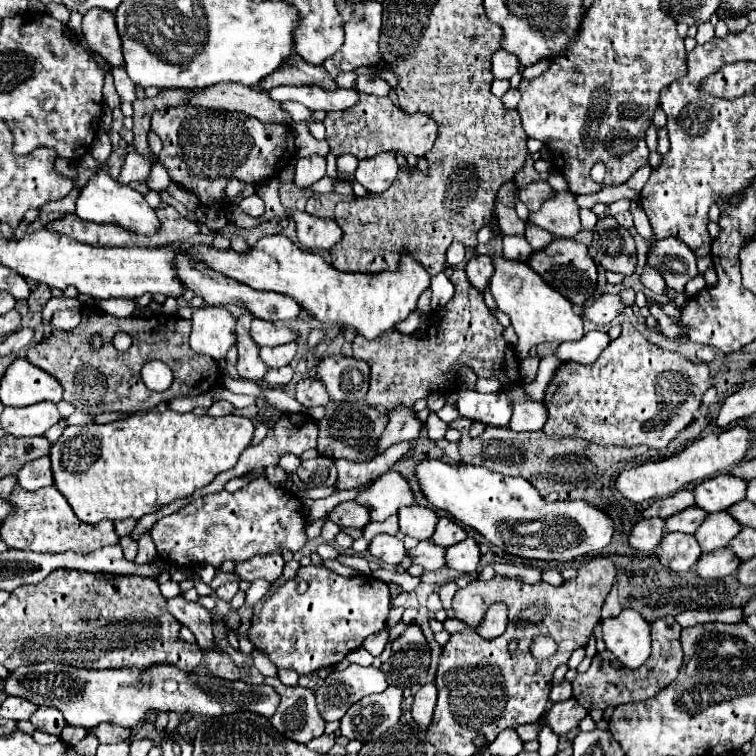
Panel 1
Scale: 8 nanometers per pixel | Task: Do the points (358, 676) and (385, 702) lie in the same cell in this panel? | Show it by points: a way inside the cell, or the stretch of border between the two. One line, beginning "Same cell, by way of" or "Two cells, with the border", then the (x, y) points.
Two cells, with the border (340, 721), (347, 713), (347, 710), (353, 704), (359, 702), (361, 698), (384, 692), (390, 685)

